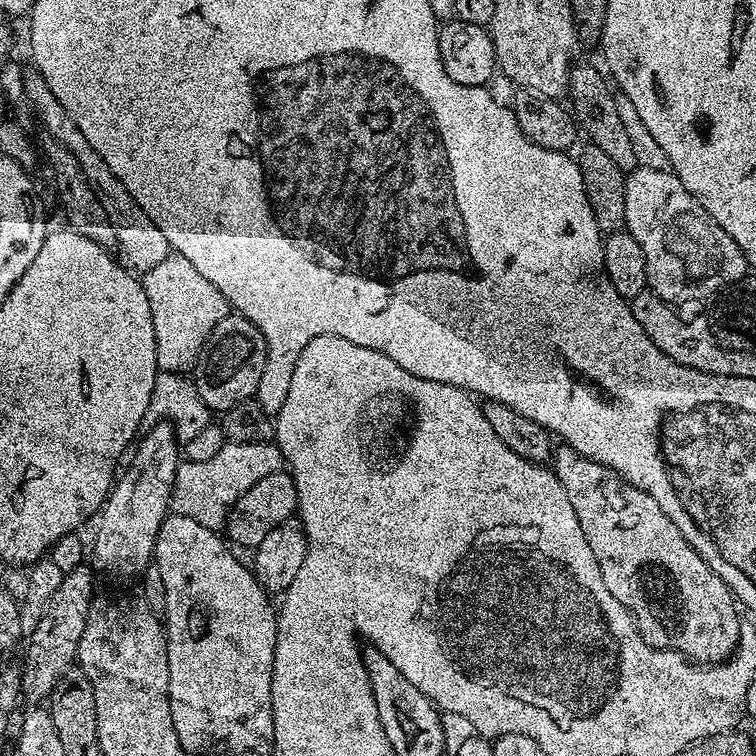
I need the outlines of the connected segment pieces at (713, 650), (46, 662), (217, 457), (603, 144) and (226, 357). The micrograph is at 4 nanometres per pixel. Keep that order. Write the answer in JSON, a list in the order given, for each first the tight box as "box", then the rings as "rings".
[{"box":[550,443,742,664],"rings":[[[561,443],[555,449],[550,467],[562,482],[574,514],[578,514],[578,526],[582,526],[590,550],[594,550],[594,562],[598,562],[606,590],[628,608],[647,644],[678,652],[697,664],[727,660],[740,643],[742,623],[732,591],[692,549],[682,530],[670,522],[666,510],[650,494],[626,482],[614,470],[578,454],[568,444]]]},{"box":[21,564,94,706],"rings":[[[80,564],[67,571],[61,586],[55,592],[55,598],[47,607],[48,611],[34,626],[24,658],[22,658],[21,690],[22,696],[38,706],[45,703],[56,689],[66,670],[75,663],[78,646],[89,617],[89,606],[94,599],[94,580],[91,572]]]},{"box":[172,443,281,529],"rings":[[[221,443],[221,448],[205,460],[185,459],[176,471],[176,481],[172,491],[172,508],[183,516],[201,521],[207,528],[223,529],[226,517],[233,506],[248,490],[266,474],[281,467],[276,457],[275,443],[259,444]]]},{"box":[566,63,638,174],"rings":[[[573,63],[572,69],[568,72],[566,93],[567,99],[572,99],[570,108],[575,115],[579,131],[583,135],[585,132],[588,135],[587,143],[598,146],[598,150],[603,150],[618,165],[618,170],[622,170],[626,174],[633,172],[638,166],[634,146],[630,143],[630,137],[626,135],[622,117],[618,115],[618,102],[614,95],[613,85],[606,79],[603,71],[600,73],[592,64],[580,63]]]},{"box":[194,314,266,414],"rings":[[[229,314],[214,326],[214,330],[208,335],[208,341],[200,350],[200,357],[196,359],[194,379],[196,389],[206,402],[209,410],[216,414],[223,414],[235,404],[244,400],[253,399],[258,390],[258,378],[262,378],[262,366],[266,366],[266,338],[254,322],[250,322],[245,316]]]}]

